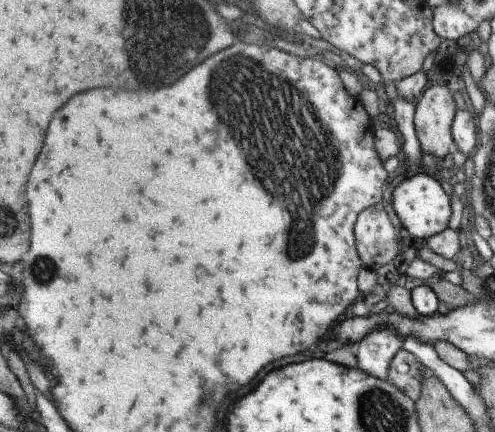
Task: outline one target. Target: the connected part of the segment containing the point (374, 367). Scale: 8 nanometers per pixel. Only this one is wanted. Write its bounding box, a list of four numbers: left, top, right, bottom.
[357,328,403,380]

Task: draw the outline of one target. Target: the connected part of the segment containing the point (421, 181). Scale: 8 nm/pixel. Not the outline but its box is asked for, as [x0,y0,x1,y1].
[392,172,450,240]

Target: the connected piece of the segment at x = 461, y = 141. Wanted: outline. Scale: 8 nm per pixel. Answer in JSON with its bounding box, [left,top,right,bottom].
[451,105,477,158]

